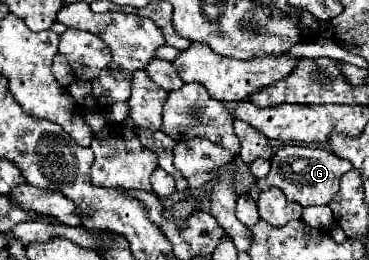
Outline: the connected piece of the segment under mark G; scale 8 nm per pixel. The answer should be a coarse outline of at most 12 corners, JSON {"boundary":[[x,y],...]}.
{"boundary":[[278,149],[260,189],[328,205],[352,163],[326,149]]}

